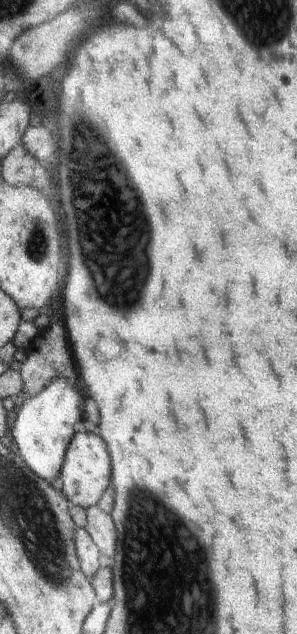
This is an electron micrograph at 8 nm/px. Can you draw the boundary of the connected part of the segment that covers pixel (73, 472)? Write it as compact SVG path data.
M90 432L76 433L75 439L71 442L61 478L63 479L62 492L71 504L85 509L99 505L104 493L110 488L113 481L112 456L108 452L104 438Z

